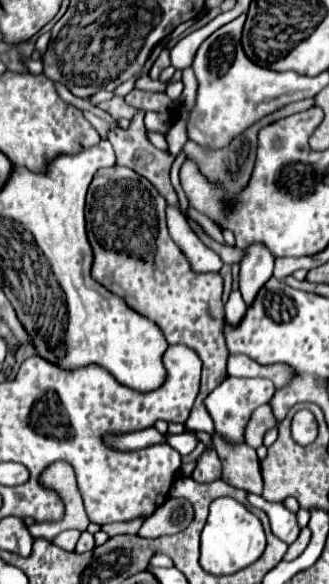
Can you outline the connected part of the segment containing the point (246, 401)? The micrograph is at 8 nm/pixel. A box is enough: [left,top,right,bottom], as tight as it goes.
[206,376,276,444]

